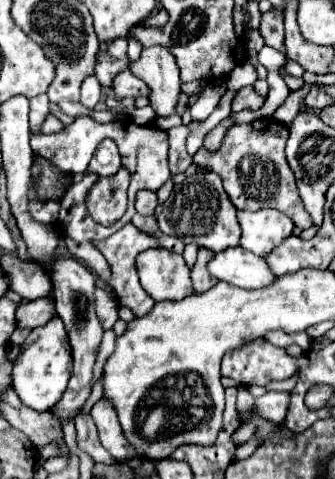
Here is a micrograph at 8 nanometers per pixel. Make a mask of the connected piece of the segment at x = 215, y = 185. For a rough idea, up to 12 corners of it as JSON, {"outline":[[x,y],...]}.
{"outline":[[214,172],[188,176],[158,228],[214,252],[240,244],[236,208]]}

